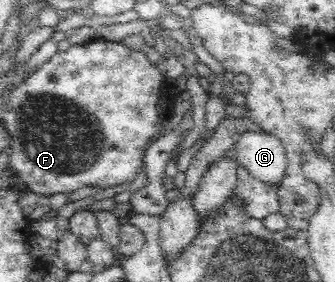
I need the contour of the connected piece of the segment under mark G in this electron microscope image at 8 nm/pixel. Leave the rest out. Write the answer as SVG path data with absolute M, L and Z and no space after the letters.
M246 131L236 139L233 149L239 166L264 183L278 183L288 167L285 147L267 131Z

